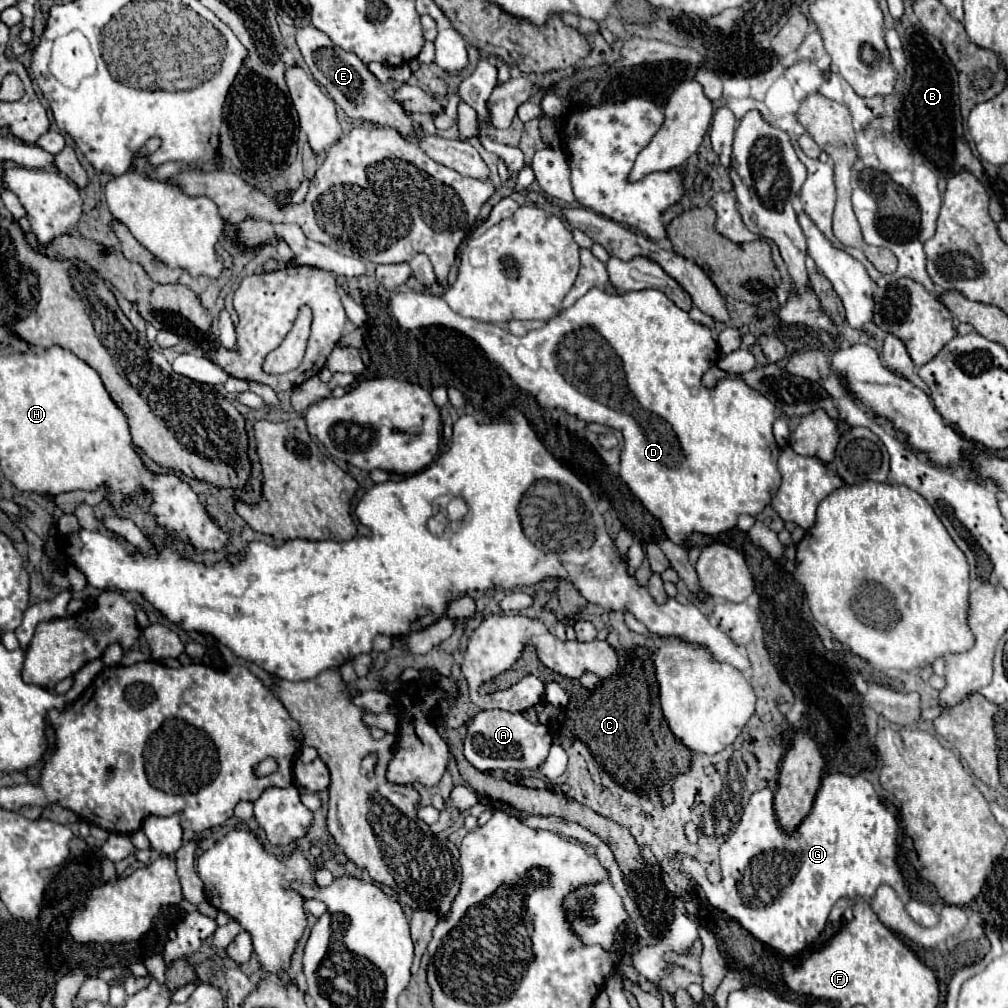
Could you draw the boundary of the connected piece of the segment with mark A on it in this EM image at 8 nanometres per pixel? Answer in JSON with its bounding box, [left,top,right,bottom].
[465,710,551,770]

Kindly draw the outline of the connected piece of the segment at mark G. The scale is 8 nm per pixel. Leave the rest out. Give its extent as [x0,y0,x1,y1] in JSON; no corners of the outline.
[669,774,909,956]

